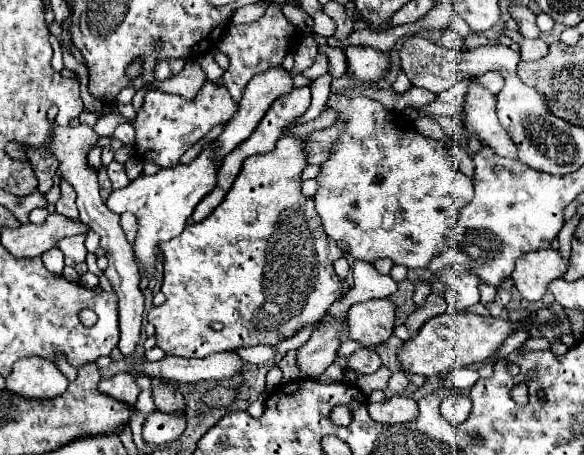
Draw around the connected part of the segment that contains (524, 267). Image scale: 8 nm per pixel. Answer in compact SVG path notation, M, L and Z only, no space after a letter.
M553 248L535 250L519 256L515 262L515 270L511 274L515 288L529 302L537 302L545 296L549 282L561 278L567 270L567 262L563 262L561 254Z

